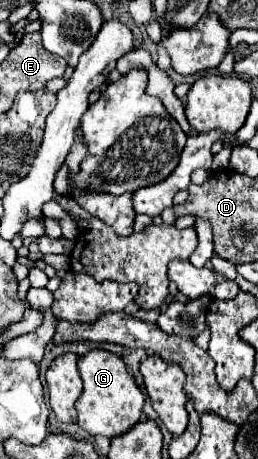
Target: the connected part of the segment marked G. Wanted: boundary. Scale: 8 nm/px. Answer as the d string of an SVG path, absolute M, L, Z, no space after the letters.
M91 350L83 358L79 358L77 368L83 380L83 394L75 408L79 412L77 424L83 430L87 430L93 436L101 434L107 438L115 438L139 422L145 396L137 388L135 378L129 374L125 362L119 356L107 350Z

